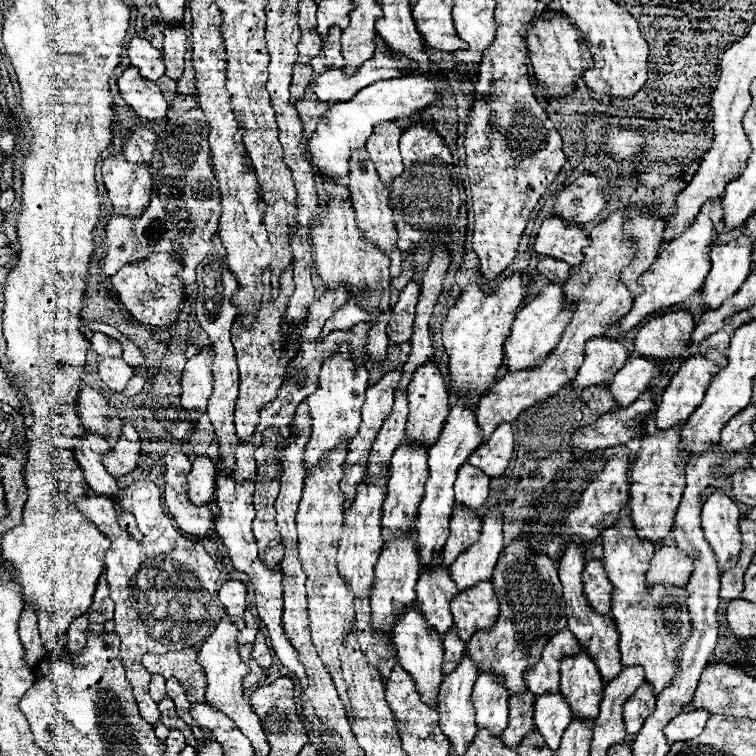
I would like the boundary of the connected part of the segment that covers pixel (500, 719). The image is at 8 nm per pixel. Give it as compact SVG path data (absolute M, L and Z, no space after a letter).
M481 672L473 688L475 724L489 730L493 736L501 736L507 728L507 690L493 672Z

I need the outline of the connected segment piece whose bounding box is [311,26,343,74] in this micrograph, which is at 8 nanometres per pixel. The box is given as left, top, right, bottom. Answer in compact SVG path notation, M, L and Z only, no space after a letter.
M331 26L327 32L327 40L323 42L323 48L319 52L319 56L315 56L311 60L313 70L325 72L331 68L341 68L343 66L343 56L341 56L341 30L337 26Z

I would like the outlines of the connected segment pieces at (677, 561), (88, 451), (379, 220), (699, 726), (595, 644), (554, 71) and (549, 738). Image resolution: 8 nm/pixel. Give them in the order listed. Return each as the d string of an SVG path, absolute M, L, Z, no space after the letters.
M661 546L653 560L651 568L647 574L647 584L675 584L675 586L685 586L687 580L691 578L691 556L683 556L679 548L671 546Z
M87 434L85 438L77 438L75 440L75 458L85 474L87 484L91 486L91 490L99 496L109 496L109 498L117 498L119 496L119 486L117 480L105 470L103 466L103 454L107 454L109 442L97 434Z
M359 148L351 154L349 160L349 190L353 198L353 208L357 212L357 224L365 232L365 238L371 240L375 246L379 246L389 258L391 258L391 278L397 278L401 274L401 252L397 248L397 230L393 220L393 204L391 204L391 186L383 184L379 180L379 174L375 172L375 166L369 158L369 152L365 148Z
M691 710L691 712L681 712L675 716L667 726L665 726L665 736L669 744L679 742L679 740L693 740L699 736L705 728L705 722L709 720L707 710Z
M567 544L567 550L559 562L559 578L561 578L561 584L563 584L563 598L565 598L565 616L567 616L567 622L569 622L569 630L575 634L575 638L579 640L581 648L591 654L591 658L595 660L601 676L603 676L603 682L609 682L613 680L623 664L621 664L621 656L619 656L619 634L617 634L617 628L615 628L615 622L609 618L609 616L599 616L593 612L593 608L587 604L585 600L585 594L583 594L583 582L581 582L581 574L583 574L583 568L585 568L585 560L583 560L583 554L585 554L585 546L581 544Z
M549 10L545 12L545 18L537 16L529 28L527 46L529 46L531 64L535 68L535 80L541 82L543 88L547 88L545 98L569 96L575 90L583 72L591 68L591 52L587 52L581 32L561 12Z
M559 692L537 696L535 726L551 750L559 748L561 736L563 736L565 728L571 724L571 720L573 720L573 712Z

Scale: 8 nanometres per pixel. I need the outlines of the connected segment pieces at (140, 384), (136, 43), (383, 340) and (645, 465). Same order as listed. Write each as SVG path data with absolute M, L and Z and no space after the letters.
M133 376L127 383L127 387L123 394L127 397L132 397L141 392L145 385L145 379L141 376Z
M135 36L129 44L129 50L127 50L127 56L131 60L133 66L139 68L141 76L145 80L151 80L151 82L157 82L163 74L165 74L165 64L163 64L163 54L161 50L153 48L149 40L145 38L139 38Z
M385 310L377 316L377 322L375 326L369 330L369 336L367 336L367 352L371 356L371 362L379 362L385 358L387 354L387 346L389 346L389 340L387 340L387 334L385 334L385 326L389 322L389 316L391 316L391 310Z
M675 426L669 430L657 430L655 434L643 434L639 456L631 468L631 490L629 490L631 520L637 536L653 544L663 542L669 536L673 528L673 518L685 488L687 456L679 452L679 442L681 442L679 432L681 432L681 426Z

